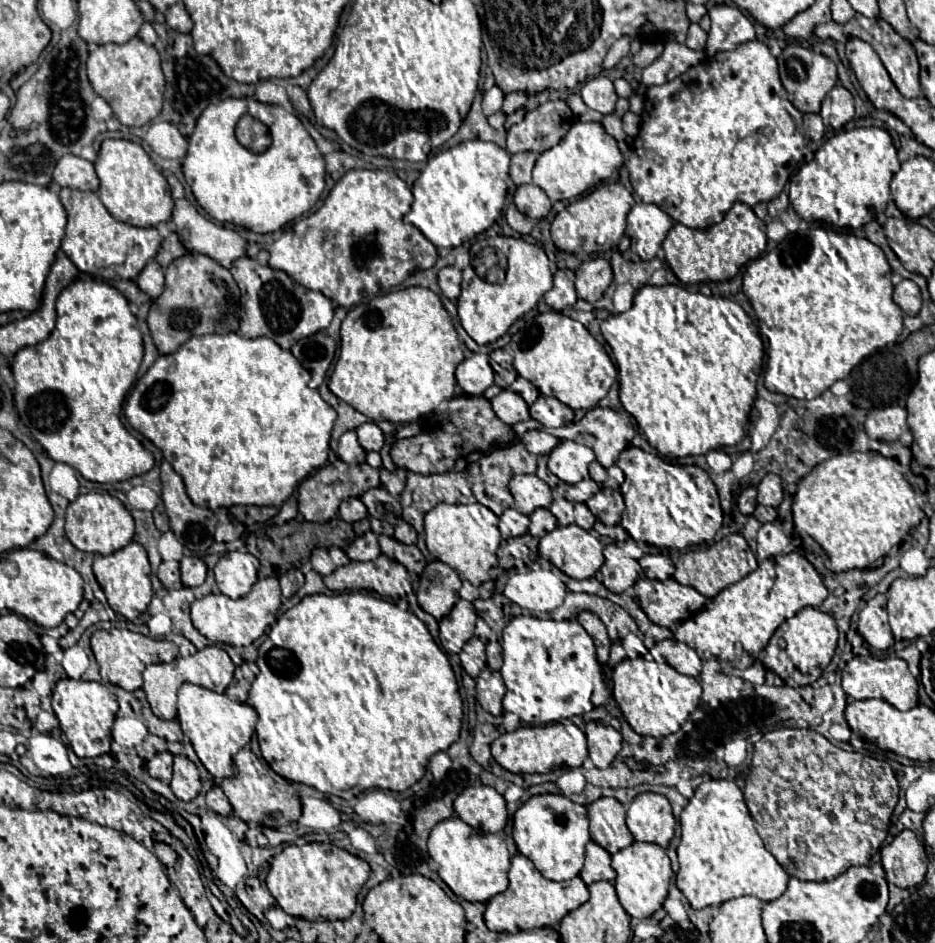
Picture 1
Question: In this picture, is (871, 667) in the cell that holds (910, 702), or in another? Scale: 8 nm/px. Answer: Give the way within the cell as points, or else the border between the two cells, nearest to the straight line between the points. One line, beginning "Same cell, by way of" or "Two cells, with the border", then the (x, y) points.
Same cell, by way of (870, 674)

